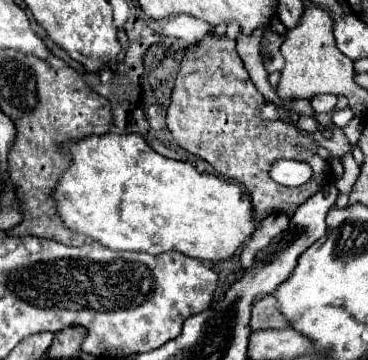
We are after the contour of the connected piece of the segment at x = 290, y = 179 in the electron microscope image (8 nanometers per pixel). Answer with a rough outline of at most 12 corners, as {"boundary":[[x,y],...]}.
{"boundary":[[276,161],[270,177],[296,187],[312,177],[302,161]]}

